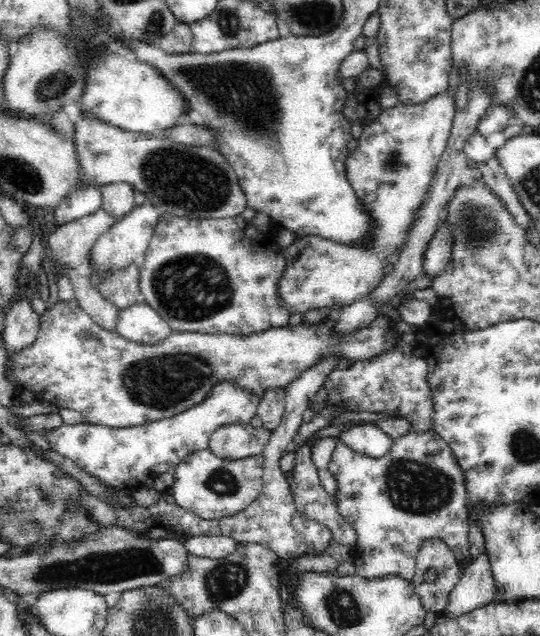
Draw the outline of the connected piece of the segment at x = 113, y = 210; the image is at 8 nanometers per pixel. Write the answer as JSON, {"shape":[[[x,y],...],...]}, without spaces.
{"shape":[[[115,182],[100,187],[102,192],[102,208],[119,219],[129,215],[136,206],[134,200],[134,187],[129,182]]]}

